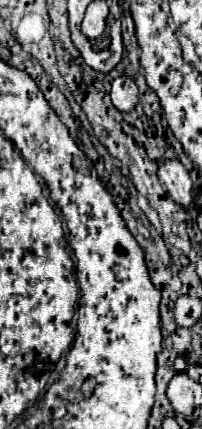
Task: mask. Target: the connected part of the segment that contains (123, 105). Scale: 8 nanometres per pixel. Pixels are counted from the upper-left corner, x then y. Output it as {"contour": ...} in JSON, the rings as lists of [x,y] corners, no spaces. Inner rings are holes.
{"contour":[[[112,81],[110,97],[118,111],[132,111],[138,103],[138,87],[134,81]]]}

